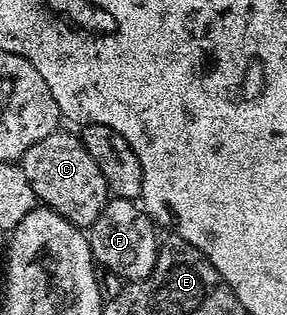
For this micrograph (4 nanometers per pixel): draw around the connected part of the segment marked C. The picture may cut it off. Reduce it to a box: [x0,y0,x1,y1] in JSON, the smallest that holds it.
[20,130,108,230]

